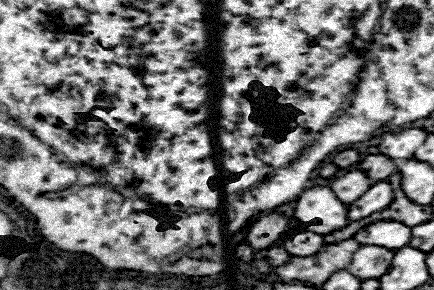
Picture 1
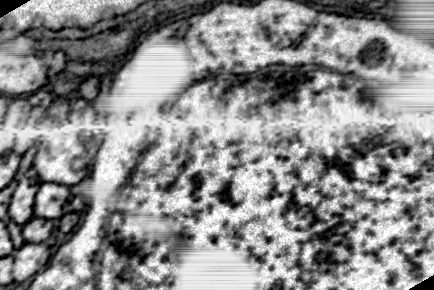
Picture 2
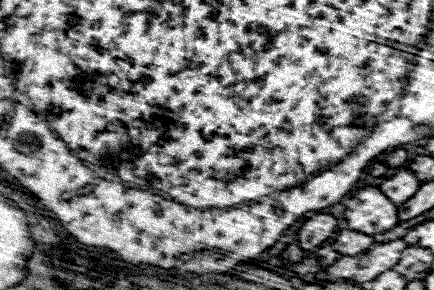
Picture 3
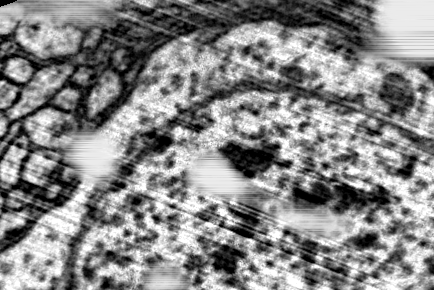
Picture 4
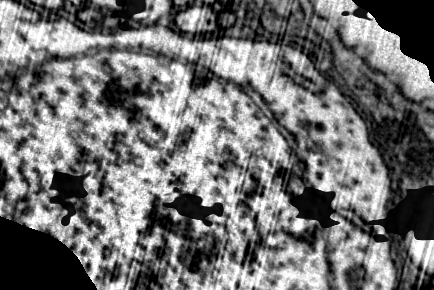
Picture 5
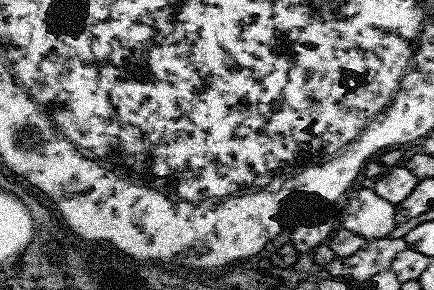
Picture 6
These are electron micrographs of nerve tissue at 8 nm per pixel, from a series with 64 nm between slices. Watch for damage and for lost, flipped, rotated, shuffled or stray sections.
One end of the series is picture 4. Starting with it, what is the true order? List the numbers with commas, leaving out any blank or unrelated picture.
4, 6, 2, 3, 1, 5

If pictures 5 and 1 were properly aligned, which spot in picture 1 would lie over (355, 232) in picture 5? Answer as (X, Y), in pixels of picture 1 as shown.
(47, 183)

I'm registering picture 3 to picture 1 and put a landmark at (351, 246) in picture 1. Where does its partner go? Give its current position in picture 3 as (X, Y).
(399, 246)

